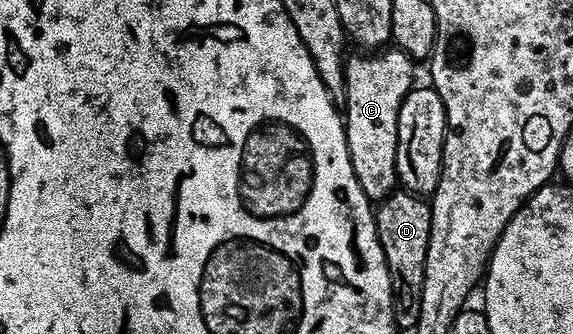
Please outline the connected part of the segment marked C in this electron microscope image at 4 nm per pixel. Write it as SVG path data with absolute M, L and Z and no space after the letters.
M394 47L359 56L363 57L348 56L343 66L349 159L361 191L372 203L382 203L397 189L397 115L405 95L413 88L416 66L406 53Z

